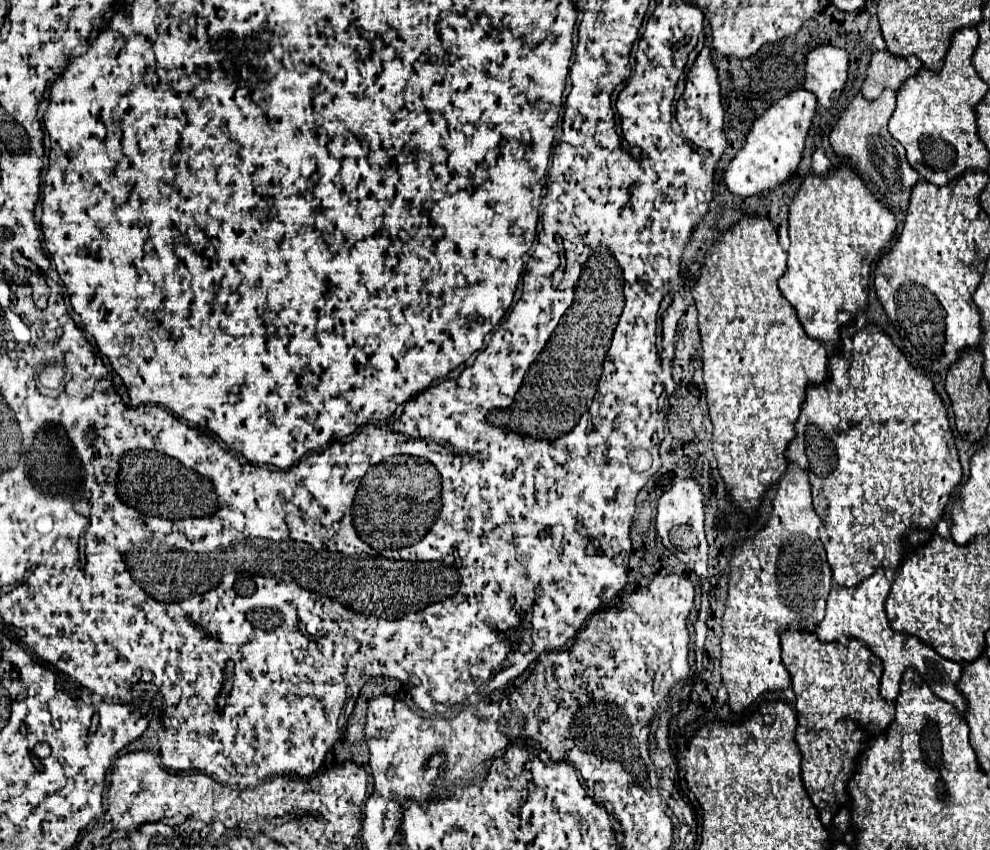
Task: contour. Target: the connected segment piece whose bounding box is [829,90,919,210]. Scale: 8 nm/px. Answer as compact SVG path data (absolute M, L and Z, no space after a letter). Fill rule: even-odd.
M885 90L877 100L865 100L857 94L847 110L841 114L839 122L831 132L831 146L835 154L849 162L849 166L873 186L877 186L883 200L899 206L901 210L909 208L911 190L919 184L919 174L909 166L905 158L905 148L891 136L887 122L895 112L895 92Z

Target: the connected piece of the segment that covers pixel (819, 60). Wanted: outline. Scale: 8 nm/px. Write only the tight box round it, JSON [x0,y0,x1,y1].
[805,46,849,108]

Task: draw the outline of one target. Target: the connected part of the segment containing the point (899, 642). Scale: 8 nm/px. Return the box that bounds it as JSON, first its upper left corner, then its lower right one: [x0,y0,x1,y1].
[817,568,967,718]

